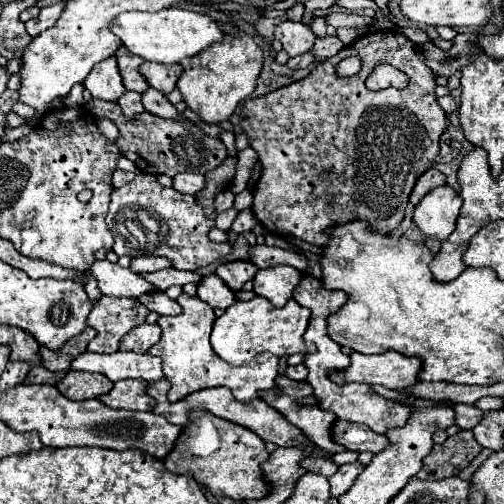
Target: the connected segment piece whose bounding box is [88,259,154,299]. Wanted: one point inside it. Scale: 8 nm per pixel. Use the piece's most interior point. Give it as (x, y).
(114, 280)

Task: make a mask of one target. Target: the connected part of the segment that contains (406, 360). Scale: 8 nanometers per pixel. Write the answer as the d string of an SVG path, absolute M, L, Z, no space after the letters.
M386 351L380 355L350 355L350 367L342 371L328 371L334 383L368 383L384 385L388 389L404 389L418 381L418 371L422 361L418 357L404 357L396 351Z

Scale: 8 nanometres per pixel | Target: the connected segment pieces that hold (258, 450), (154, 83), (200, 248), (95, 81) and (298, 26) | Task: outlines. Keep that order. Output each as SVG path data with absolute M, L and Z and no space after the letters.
M194 409L190 415L190 423L182 427L182 433L176 439L174 449L166 455L164 465L178 475L192 473L198 485L206 487L212 495L246 501L260 499L270 489L260 471L260 463L266 459L266 445L254 431L210 415L208 411Z
M142 63L140 73L146 77L150 87L168 95L176 87L178 77L182 75L182 65L166 67L166 65L160 65L160 63Z
M138 173L134 181L114 189L106 223L114 235L112 249L118 255L160 255L172 259L176 269L194 271L222 259L232 249L230 243L212 243L208 239L208 231L214 227L214 221L204 215L192 195L178 193L174 187L162 187L158 179L148 173Z
M110 57L110 59L104 59L102 63L96 63L88 73L88 77L84 79L84 87L92 93L94 99L118 101L126 89L122 85L116 59Z
M282 21L276 25L274 29L274 37L282 43L284 51L290 57L302 55L308 49L312 49L316 35L310 31L310 27L306 27L304 23L296 23L296 21Z

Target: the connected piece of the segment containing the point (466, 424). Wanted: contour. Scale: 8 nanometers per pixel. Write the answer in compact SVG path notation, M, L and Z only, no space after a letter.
M454 405L454 411L456 411L456 425L460 429L474 429L480 421L482 421L482 411L474 405Z

